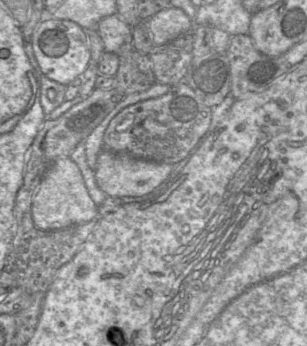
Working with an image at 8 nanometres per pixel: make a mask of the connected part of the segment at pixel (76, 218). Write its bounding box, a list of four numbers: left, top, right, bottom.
[32,157,98,230]

